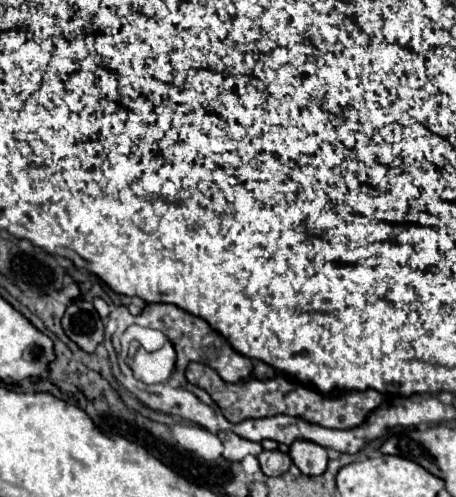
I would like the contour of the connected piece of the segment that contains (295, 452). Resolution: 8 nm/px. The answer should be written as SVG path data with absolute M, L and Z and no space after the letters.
M296 440L290 446L290 458L300 468L300 472L306 476L322 474L328 464L326 448L314 444L314 442L308 442L308 440Z

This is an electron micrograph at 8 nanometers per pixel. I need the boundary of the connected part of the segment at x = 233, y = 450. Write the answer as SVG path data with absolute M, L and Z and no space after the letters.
M218 432L218 438L220 438L222 444L224 444L222 456L228 458L228 460L242 460L242 458L248 456L248 454L258 456L258 454L262 452L262 446L260 446L258 442L244 440L244 438L236 436L234 432Z

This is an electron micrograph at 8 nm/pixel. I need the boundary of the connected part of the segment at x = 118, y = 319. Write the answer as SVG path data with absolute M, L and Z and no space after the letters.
M146 304L144 312L138 314L138 316L132 316L126 306L114 308L110 312L108 324L106 324L106 346L110 346L112 336L118 330L124 330L128 324L140 324L140 326L146 326L146 328L160 330L172 342L172 346L176 350L176 358L178 358L176 360L176 370L178 372L184 372L186 364L190 360L196 360L196 362L202 362L202 364L208 364L210 368L214 368L224 382L238 384L242 380L252 378L252 360L250 358L236 352L220 332L214 332L210 328L208 322L204 322L202 318L198 318L198 316L178 308L178 306L172 306L172 304Z

